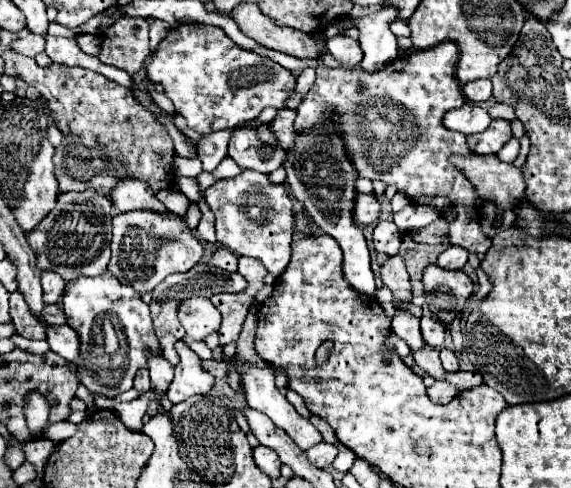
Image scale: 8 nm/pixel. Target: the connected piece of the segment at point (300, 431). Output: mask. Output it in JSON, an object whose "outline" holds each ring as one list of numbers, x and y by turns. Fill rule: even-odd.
{"outline":[[242,364,240,366,240,376,242,376,242,386,246,390,246,402,250,404,250,408,266,414,278,428,282,428,302,450,312,448,314,444,322,442,322,434,310,424,310,420,302,418,294,406,286,400,286,396,274,386,274,372,270,366,266,368,258,368,258,366,250,366,250,364]]}

